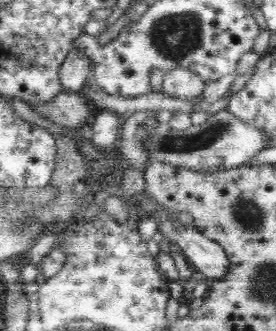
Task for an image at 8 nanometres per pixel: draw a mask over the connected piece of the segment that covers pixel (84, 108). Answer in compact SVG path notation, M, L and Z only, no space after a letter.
M63 90L50 103L32 109L60 126L78 128L89 125L91 107L82 92Z

